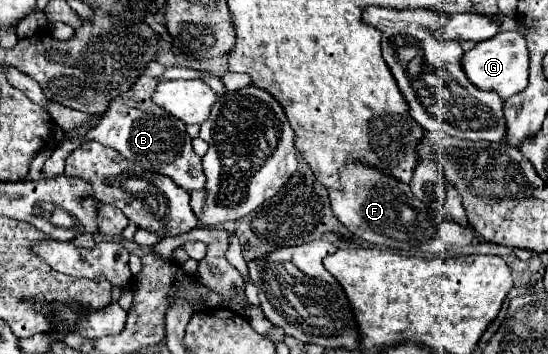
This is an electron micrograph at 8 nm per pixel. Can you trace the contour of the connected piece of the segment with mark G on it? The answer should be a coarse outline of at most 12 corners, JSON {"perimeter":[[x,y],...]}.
{"perimeter":[[498,32],[462,56],[468,80],[502,100],[528,84],[528,48]]}

